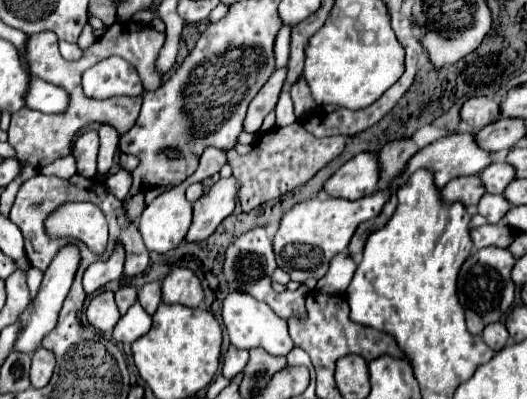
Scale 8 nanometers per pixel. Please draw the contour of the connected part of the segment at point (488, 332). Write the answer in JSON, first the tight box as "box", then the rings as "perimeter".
{"box":[482,323,508,351],"perimeter":[[[490,323],[488,327],[484,327],[484,333],[482,333],[482,337],[484,337],[484,341],[488,343],[488,347],[490,349],[494,349],[494,351],[500,351],[500,349],[504,349],[508,343],[508,331],[506,331],[506,327],[504,327],[504,323]]]}

